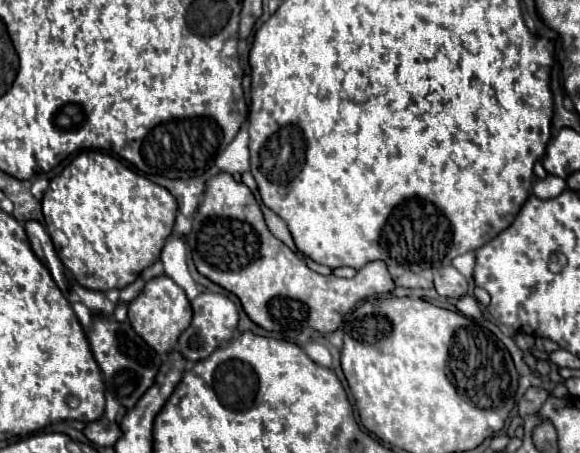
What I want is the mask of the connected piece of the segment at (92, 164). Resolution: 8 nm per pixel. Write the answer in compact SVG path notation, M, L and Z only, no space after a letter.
M82 151L76 155L64 171L50 181L50 187L42 197L46 231L52 237L58 257L82 287L94 291L122 289L130 285L146 267L156 263L166 239L172 233L176 211L176 199L164 187L134 173L116 157L102 151Z

